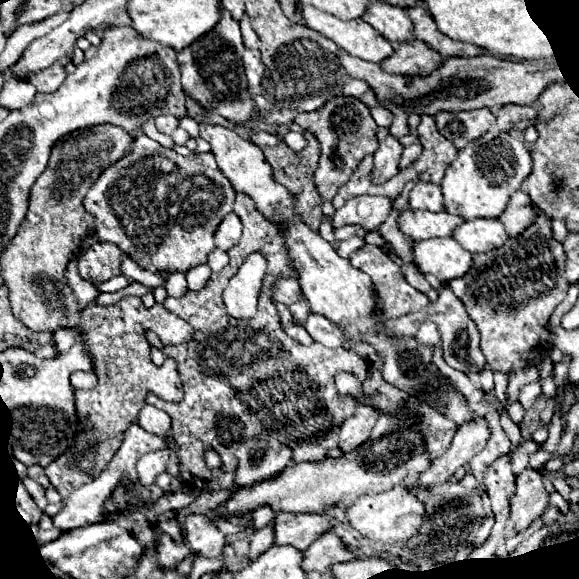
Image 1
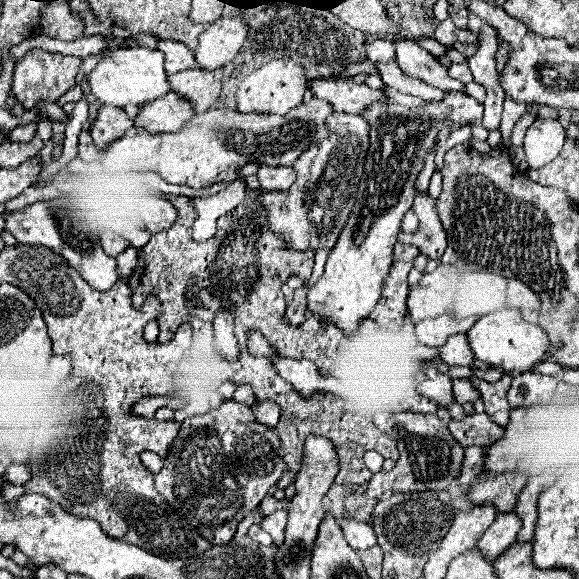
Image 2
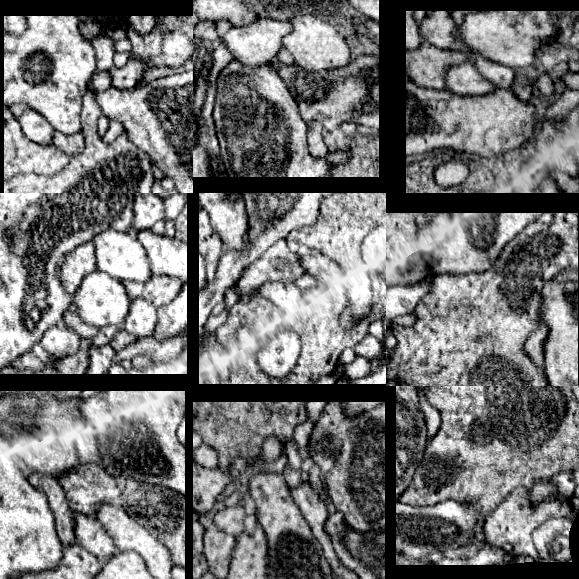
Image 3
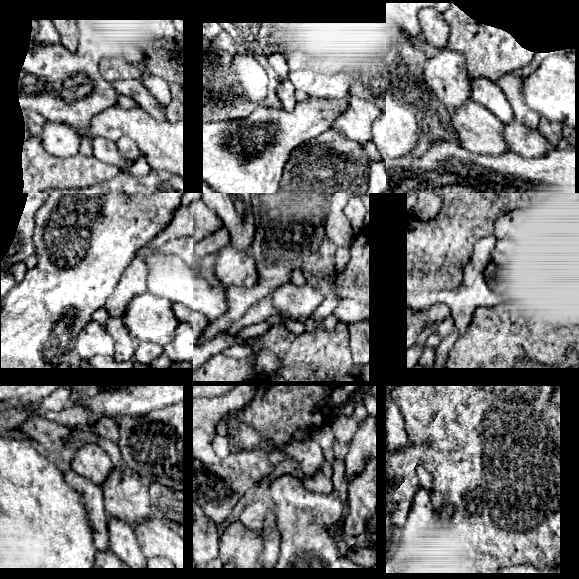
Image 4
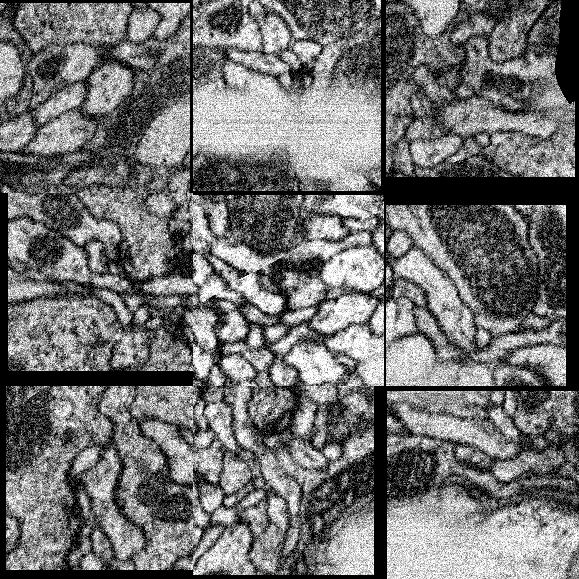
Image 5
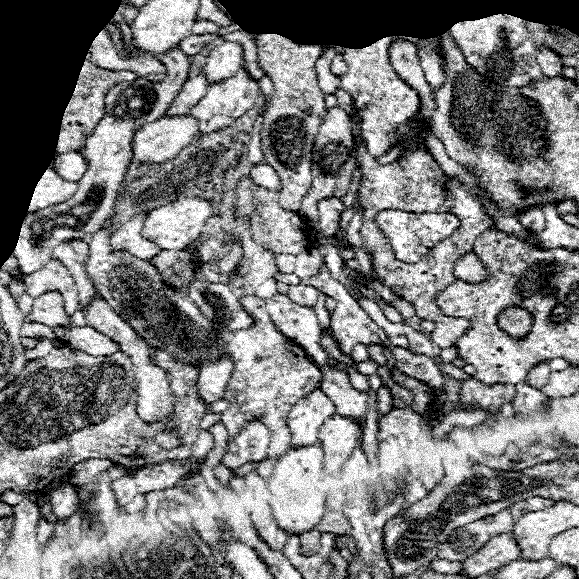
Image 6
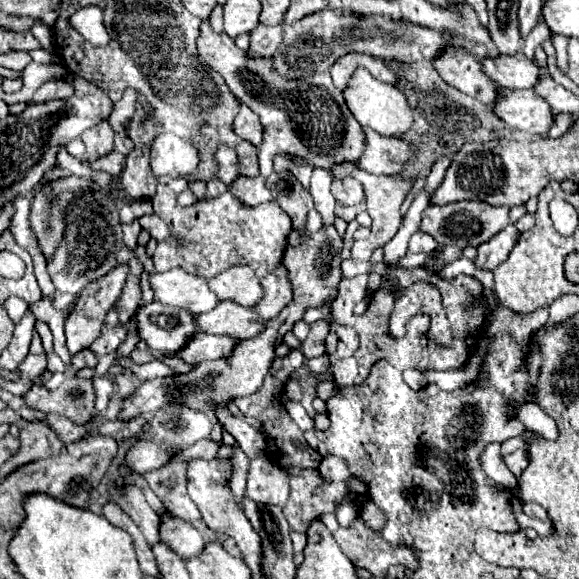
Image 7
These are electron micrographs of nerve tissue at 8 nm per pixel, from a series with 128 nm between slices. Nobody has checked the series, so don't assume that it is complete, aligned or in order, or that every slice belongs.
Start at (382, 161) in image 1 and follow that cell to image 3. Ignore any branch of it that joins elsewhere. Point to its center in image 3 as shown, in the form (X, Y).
(263, 144)

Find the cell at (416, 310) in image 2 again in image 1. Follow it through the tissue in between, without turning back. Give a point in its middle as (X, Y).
(442, 256)

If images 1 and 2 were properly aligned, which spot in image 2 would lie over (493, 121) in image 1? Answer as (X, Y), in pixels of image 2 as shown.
(556, 383)

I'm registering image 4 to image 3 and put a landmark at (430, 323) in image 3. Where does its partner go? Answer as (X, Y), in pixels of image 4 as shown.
(501, 331)

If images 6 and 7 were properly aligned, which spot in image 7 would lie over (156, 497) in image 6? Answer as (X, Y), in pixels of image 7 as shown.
(99, 164)

